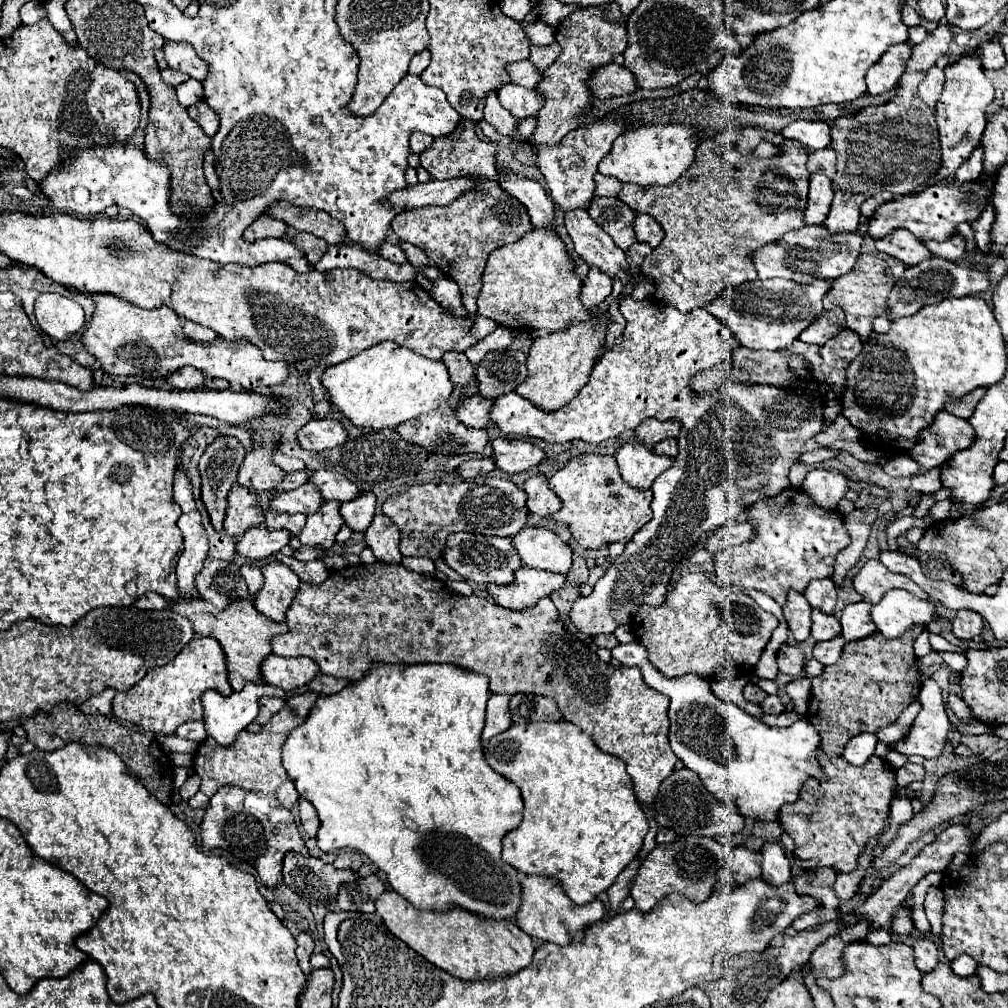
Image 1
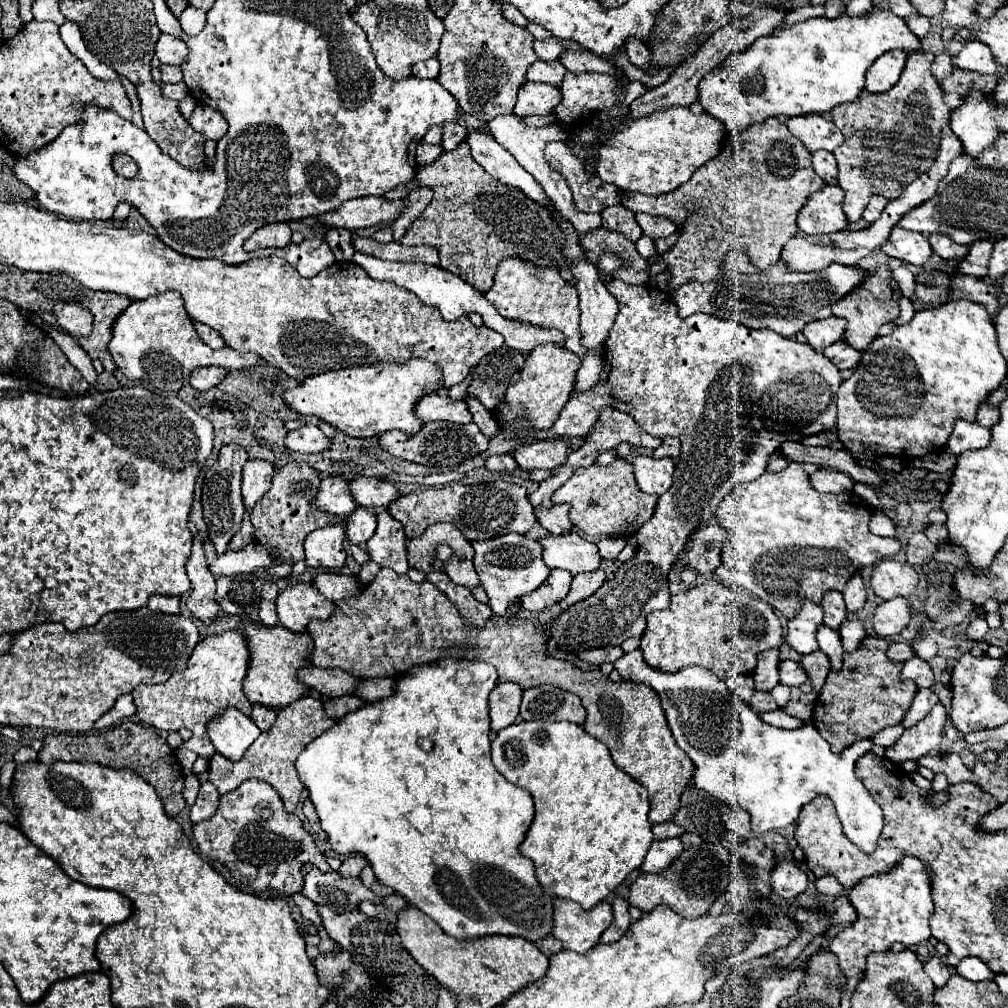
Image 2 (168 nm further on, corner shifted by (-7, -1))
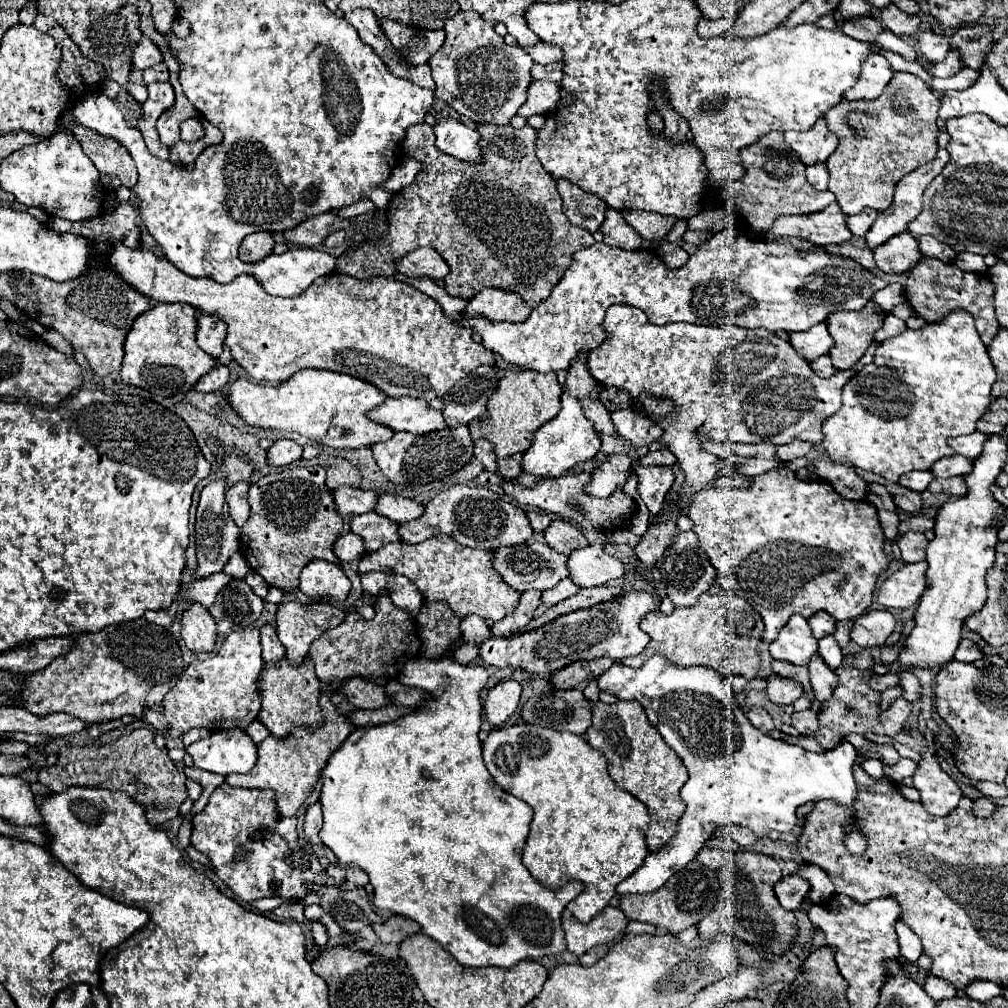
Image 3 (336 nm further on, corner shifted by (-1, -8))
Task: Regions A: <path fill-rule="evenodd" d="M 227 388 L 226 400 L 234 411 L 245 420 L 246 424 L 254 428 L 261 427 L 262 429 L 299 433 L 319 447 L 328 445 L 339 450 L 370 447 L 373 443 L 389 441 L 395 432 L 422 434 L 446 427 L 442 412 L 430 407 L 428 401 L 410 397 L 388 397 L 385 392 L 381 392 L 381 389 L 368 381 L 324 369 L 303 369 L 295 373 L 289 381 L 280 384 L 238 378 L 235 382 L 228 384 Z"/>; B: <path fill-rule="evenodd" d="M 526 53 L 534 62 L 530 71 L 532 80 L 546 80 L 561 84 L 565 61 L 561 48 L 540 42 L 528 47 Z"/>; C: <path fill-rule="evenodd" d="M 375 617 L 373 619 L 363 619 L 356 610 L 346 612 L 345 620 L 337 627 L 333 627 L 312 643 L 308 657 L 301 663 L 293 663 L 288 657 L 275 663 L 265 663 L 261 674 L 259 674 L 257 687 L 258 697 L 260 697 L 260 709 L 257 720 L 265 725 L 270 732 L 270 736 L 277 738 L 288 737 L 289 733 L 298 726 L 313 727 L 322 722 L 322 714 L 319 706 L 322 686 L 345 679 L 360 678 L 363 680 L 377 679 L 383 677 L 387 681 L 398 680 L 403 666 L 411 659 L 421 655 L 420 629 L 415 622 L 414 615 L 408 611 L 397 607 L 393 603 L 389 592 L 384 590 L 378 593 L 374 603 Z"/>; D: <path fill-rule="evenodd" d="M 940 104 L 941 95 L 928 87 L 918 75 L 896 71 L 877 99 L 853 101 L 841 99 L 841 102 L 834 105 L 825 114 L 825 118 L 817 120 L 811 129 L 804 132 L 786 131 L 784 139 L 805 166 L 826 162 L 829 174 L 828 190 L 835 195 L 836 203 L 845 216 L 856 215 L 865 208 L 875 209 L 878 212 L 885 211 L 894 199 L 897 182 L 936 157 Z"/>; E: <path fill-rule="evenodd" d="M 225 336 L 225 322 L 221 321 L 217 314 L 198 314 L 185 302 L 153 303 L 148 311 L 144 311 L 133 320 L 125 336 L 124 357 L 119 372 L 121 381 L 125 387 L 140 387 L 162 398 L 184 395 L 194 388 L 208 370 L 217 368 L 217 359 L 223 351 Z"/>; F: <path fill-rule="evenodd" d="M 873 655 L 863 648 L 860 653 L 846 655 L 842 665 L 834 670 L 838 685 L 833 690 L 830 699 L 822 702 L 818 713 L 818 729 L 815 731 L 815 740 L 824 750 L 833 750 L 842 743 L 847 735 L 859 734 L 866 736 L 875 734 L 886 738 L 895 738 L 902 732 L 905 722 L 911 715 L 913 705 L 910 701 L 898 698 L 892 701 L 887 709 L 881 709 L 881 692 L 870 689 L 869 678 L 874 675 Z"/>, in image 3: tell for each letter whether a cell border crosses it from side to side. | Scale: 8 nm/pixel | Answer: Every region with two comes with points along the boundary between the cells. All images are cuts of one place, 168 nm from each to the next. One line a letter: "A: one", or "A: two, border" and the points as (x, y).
A: two, border (388, 397), (367, 413), (371, 419), (391, 428), (394, 432)
B: two, border (534, 64), (551, 64), (555, 62), (563, 64)
C: two, border (308, 657), (312, 660), (316, 676), (323, 684)
D: two, border (824, 118), (824, 123), (837, 140), (837, 144), (833, 152), (826, 159), (826, 162)
E: two, border (198, 314), (195, 317), (195, 341), (216, 360)
F: one

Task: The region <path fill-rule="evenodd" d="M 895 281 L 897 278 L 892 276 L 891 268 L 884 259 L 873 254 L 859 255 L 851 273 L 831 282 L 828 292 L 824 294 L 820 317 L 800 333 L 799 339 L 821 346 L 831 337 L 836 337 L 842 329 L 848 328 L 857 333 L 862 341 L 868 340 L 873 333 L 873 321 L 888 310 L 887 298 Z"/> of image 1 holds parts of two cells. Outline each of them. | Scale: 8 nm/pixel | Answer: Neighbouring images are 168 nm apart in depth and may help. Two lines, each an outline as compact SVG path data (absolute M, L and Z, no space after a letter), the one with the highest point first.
M859 255L854 270L847 275L834 279L828 292L824 294L823 310L843 309L845 328L852 329L862 339L868 340L873 333L873 321L878 315L885 314L887 298L894 288L897 278L892 276L888 263L876 255Z
M843 309L823 310L820 317L800 333L799 339L807 344L824 345L831 337L836 337L845 328Z

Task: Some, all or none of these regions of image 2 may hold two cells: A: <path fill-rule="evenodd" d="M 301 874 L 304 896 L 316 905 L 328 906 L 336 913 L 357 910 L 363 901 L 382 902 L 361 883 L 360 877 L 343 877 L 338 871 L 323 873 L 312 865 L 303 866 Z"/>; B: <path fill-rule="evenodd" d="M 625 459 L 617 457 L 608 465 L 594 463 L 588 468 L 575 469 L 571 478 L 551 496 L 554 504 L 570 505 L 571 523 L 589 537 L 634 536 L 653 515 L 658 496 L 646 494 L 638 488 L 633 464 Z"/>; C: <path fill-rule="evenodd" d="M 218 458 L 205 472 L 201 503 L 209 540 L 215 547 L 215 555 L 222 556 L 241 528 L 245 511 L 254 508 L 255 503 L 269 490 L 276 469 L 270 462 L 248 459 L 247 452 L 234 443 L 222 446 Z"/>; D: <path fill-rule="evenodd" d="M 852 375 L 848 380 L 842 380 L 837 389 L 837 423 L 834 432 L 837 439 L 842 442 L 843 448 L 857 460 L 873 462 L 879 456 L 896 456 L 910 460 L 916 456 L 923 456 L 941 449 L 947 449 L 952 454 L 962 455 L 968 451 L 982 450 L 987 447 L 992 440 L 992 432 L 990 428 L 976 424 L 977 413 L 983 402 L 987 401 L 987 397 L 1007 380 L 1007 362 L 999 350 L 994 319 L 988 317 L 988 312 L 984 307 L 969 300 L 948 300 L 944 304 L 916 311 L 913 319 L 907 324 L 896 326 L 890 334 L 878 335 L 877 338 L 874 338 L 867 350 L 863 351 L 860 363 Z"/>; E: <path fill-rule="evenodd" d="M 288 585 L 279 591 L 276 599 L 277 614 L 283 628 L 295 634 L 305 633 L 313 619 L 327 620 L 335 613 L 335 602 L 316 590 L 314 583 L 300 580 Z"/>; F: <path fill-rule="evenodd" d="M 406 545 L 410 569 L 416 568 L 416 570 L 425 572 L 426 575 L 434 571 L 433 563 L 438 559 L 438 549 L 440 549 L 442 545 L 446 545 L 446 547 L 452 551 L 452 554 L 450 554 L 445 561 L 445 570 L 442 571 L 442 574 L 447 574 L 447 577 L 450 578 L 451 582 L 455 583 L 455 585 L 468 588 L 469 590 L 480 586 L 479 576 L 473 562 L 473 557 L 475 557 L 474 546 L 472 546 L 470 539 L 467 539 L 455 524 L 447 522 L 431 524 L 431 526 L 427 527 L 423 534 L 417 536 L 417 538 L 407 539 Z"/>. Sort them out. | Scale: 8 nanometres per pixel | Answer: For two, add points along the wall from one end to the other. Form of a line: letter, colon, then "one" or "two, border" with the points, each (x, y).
A: one
B: one
C: two, border (248, 459), (241, 468), (240, 482), (242, 503), (246, 510)
D: two, border (975, 422), (960, 418), (952, 427), (950, 436), (945, 444), (946, 448)
E: one
F: one

